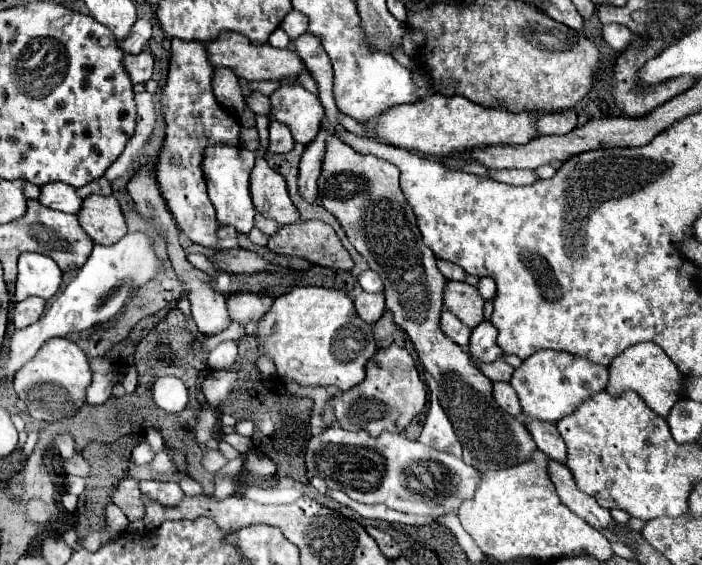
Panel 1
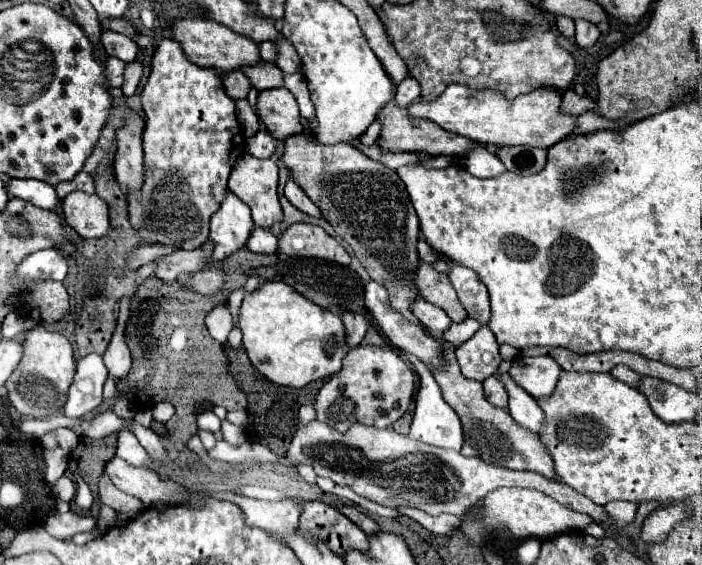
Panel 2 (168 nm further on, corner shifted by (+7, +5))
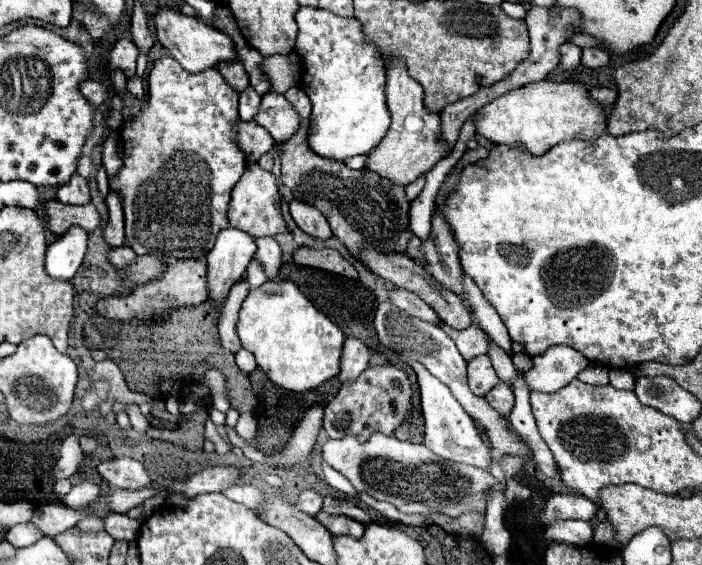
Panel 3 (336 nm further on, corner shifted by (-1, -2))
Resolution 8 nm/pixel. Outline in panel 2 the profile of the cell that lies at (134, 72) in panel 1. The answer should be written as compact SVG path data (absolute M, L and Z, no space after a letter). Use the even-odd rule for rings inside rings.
M107 57L107 61L105 61L105 75L107 75L107 83L111 87L121 87L123 85L125 67L127 67L125 61L119 61L117 57Z

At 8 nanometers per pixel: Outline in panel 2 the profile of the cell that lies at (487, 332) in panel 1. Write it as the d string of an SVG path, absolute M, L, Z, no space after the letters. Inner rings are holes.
M483 325L471 339L459 345L455 349L455 355L459 361L461 373L467 379L475 379L475 381L483 381L491 377L501 363L499 345L487 325Z

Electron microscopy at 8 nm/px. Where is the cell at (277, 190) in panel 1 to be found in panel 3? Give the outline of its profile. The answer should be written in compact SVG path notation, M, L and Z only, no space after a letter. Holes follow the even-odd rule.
M249 164L245 168L245 174L237 182L237 186L233 188L233 196L231 196L231 204L229 204L227 214L229 214L229 224L233 228L243 230L253 238L275 236L277 232L283 232L285 220L279 210L279 190L277 190L277 182L275 182L273 174L259 168L257 164Z

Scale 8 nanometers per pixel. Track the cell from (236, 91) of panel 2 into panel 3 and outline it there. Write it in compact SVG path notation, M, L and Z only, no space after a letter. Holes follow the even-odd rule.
M239 60L217 64L217 70L223 74L225 82L229 86L233 86L237 92L243 92L249 86L249 76L247 76L247 72Z

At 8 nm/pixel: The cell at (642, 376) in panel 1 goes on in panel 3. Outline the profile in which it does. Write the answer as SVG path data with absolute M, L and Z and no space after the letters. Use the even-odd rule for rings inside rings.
M609 370L611 386L621 388L621 390L633 390L635 388L635 378L627 370Z

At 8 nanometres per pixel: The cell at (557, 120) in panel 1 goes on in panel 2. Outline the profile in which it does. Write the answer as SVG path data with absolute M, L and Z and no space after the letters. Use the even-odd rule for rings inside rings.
M565 91L563 93L563 101L561 101L561 113L565 115L581 115L583 111L593 109L593 101L589 97L579 97L575 91Z

